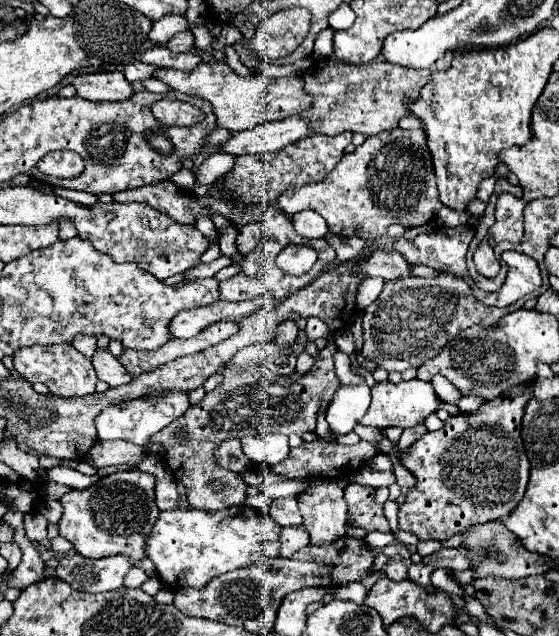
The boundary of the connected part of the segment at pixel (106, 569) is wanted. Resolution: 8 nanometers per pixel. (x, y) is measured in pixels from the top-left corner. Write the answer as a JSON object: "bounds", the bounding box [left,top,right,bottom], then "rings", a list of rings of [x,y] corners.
{"bounds":[56,553,135,593],"rings":[[[66,553],[60,559],[56,575],[76,587],[78,591],[100,593],[120,589],[124,575],[135,564],[128,561],[124,555],[104,557],[104,559],[88,559],[78,553]]]}

